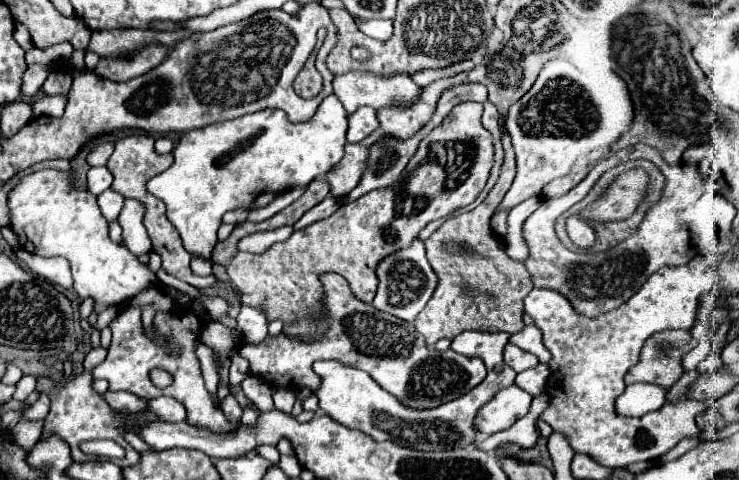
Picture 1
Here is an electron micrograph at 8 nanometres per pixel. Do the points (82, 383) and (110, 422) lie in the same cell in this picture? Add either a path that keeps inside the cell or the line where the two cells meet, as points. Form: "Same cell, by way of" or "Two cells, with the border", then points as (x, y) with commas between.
Same cell, by way of (87, 408)

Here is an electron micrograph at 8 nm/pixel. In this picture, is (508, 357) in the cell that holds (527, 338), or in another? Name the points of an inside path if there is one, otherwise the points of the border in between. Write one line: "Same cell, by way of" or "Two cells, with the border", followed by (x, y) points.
Two cells, with the border (509, 342), (513, 343), (514, 345), (520, 346), (524, 351), (527, 351), (528, 353), (532, 353), (532, 355), (535, 355), (539, 360), (539, 364)

